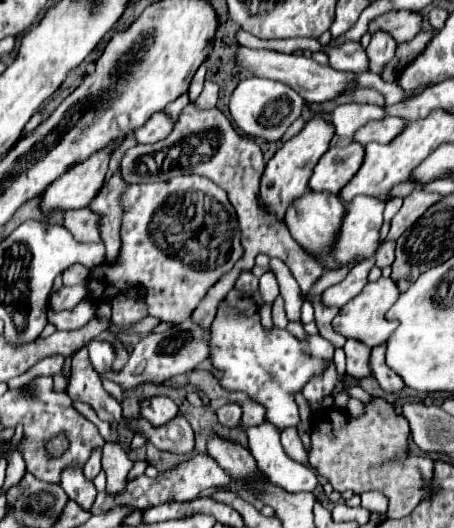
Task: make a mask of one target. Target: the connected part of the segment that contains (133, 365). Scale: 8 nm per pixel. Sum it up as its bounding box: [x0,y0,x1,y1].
[100,320,210,390]

